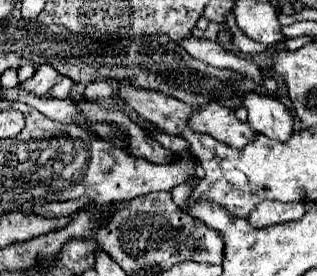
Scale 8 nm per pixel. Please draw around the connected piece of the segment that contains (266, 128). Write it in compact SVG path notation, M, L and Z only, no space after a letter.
M249 92L243 100L243 108L247 108L247 122L255 132L275 140L287 140L293 134L293 116L277 98Z

